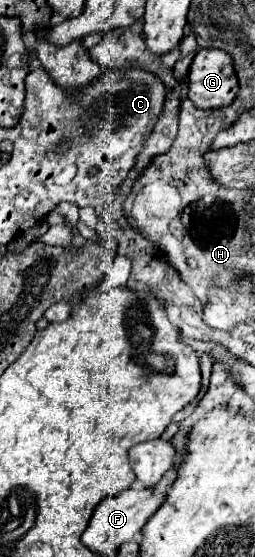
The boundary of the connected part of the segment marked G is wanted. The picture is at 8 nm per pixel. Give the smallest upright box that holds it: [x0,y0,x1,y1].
[189,48,237,108]

